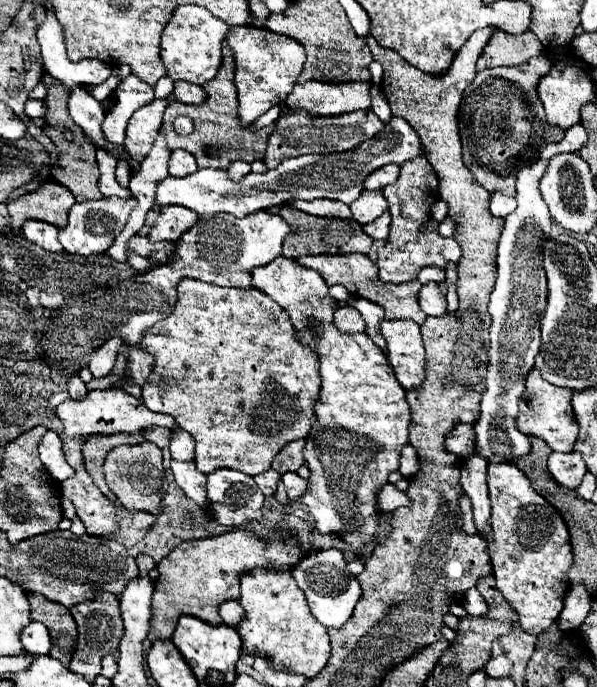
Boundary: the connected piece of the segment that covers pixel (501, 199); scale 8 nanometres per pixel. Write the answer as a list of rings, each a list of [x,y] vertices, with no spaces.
[[[491,194],[489,202],[490,212],[495,217],[506,217],[517,208],[517,200],[511,196],[503,196],[503,194]]]

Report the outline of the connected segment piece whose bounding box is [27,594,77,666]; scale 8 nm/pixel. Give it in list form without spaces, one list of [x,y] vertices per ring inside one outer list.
[[[27,594],[31,604],[31,620],[39,620],[49,628],[53,648],[51,658],[59,660],[63,666],[69,666],[69,660],[77,646],[77,624],[71,612],[65,606],[49,602],[41,594]]]

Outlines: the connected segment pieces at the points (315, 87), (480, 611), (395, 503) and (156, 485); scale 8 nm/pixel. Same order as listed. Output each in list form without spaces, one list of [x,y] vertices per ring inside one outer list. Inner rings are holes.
[[[307,80],[303,84],[295,84],[285,100],[285,106],[299,106],[315,116],[339,116],[345,112],[371,108],[369,88],[369,82],[327,84],[319,80]]]
[[[469,590],[463,598],[463,608],[469,616],[483,616],[487,614],[487,602],[483,602],[483,596],[477,590]]]
[[[387,484],[381,488],[381,492],[377,494],[379,500],[379,510],[381,512],[393,512],[401,506],[409,506],[409,496],[401,490],[397,490],[393,484]]]
[[[135,444],[135,446],[117,446],[113,448],[103,464],[105,480],[109,490],[117,496],[117,500],[131,512],[143,510],[151,514],[161,512],[161,498],[167,490],[167,478],[165,478],[165,468],[163,468],[163,456],[161,450],[151,444]]]

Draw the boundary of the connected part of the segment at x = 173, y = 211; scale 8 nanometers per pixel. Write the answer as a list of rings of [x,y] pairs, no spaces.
[[[165,206],[161,210],[153,230],[149,232],[149,238],[153,242],[161,242],[161,240],[177,242],[191,226],[195,226],[197,220],[199,220],[199,216],[193,210],[179,208],[179,206]]]

